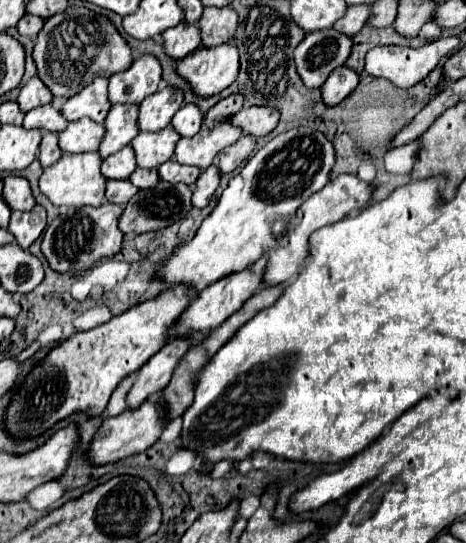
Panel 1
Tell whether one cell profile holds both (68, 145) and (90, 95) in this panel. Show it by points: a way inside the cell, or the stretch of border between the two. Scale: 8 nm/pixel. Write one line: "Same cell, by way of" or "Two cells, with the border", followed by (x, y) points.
Two cells, with the border (69, 122), (74, 122), (80, 120), (81, 118), (87, 117), (91, 118), (91, 120), (94, 120), (95, 122), (98, 122), (99, 124), (102, 124)

